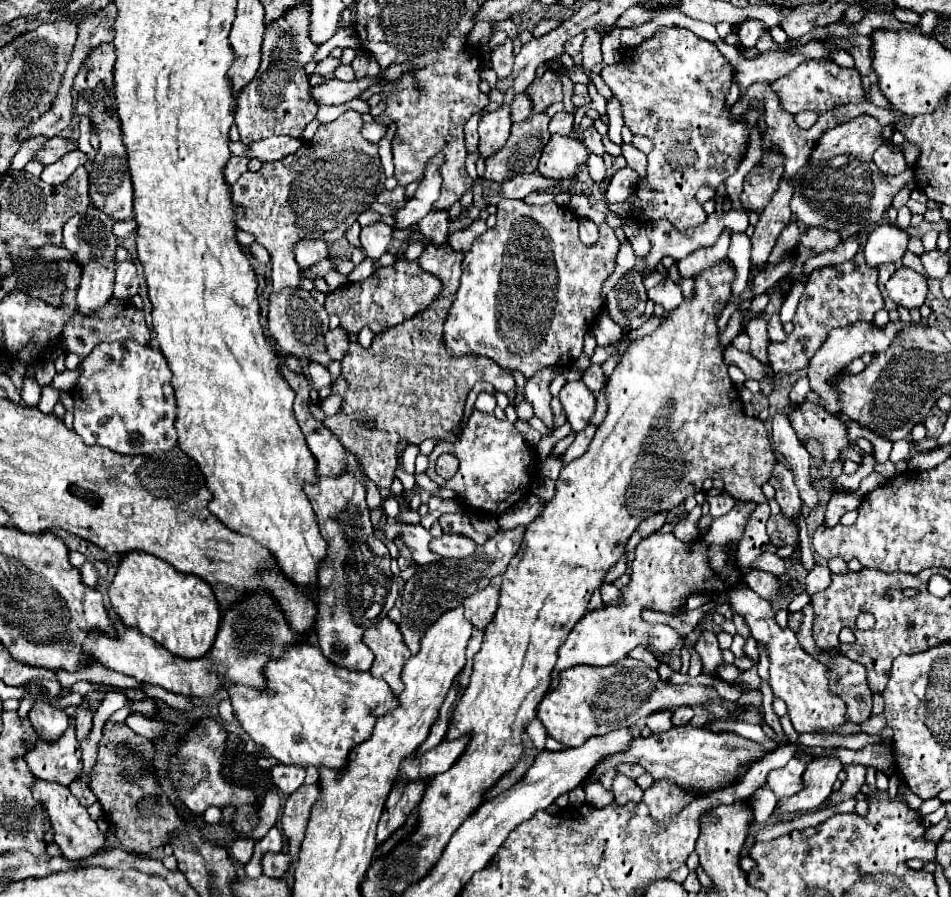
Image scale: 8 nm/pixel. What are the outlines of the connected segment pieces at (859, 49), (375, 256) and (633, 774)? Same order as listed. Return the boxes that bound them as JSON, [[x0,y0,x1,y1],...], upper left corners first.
[[849,36,877,90],[361,222,393,260],[617,764,645,778]]

